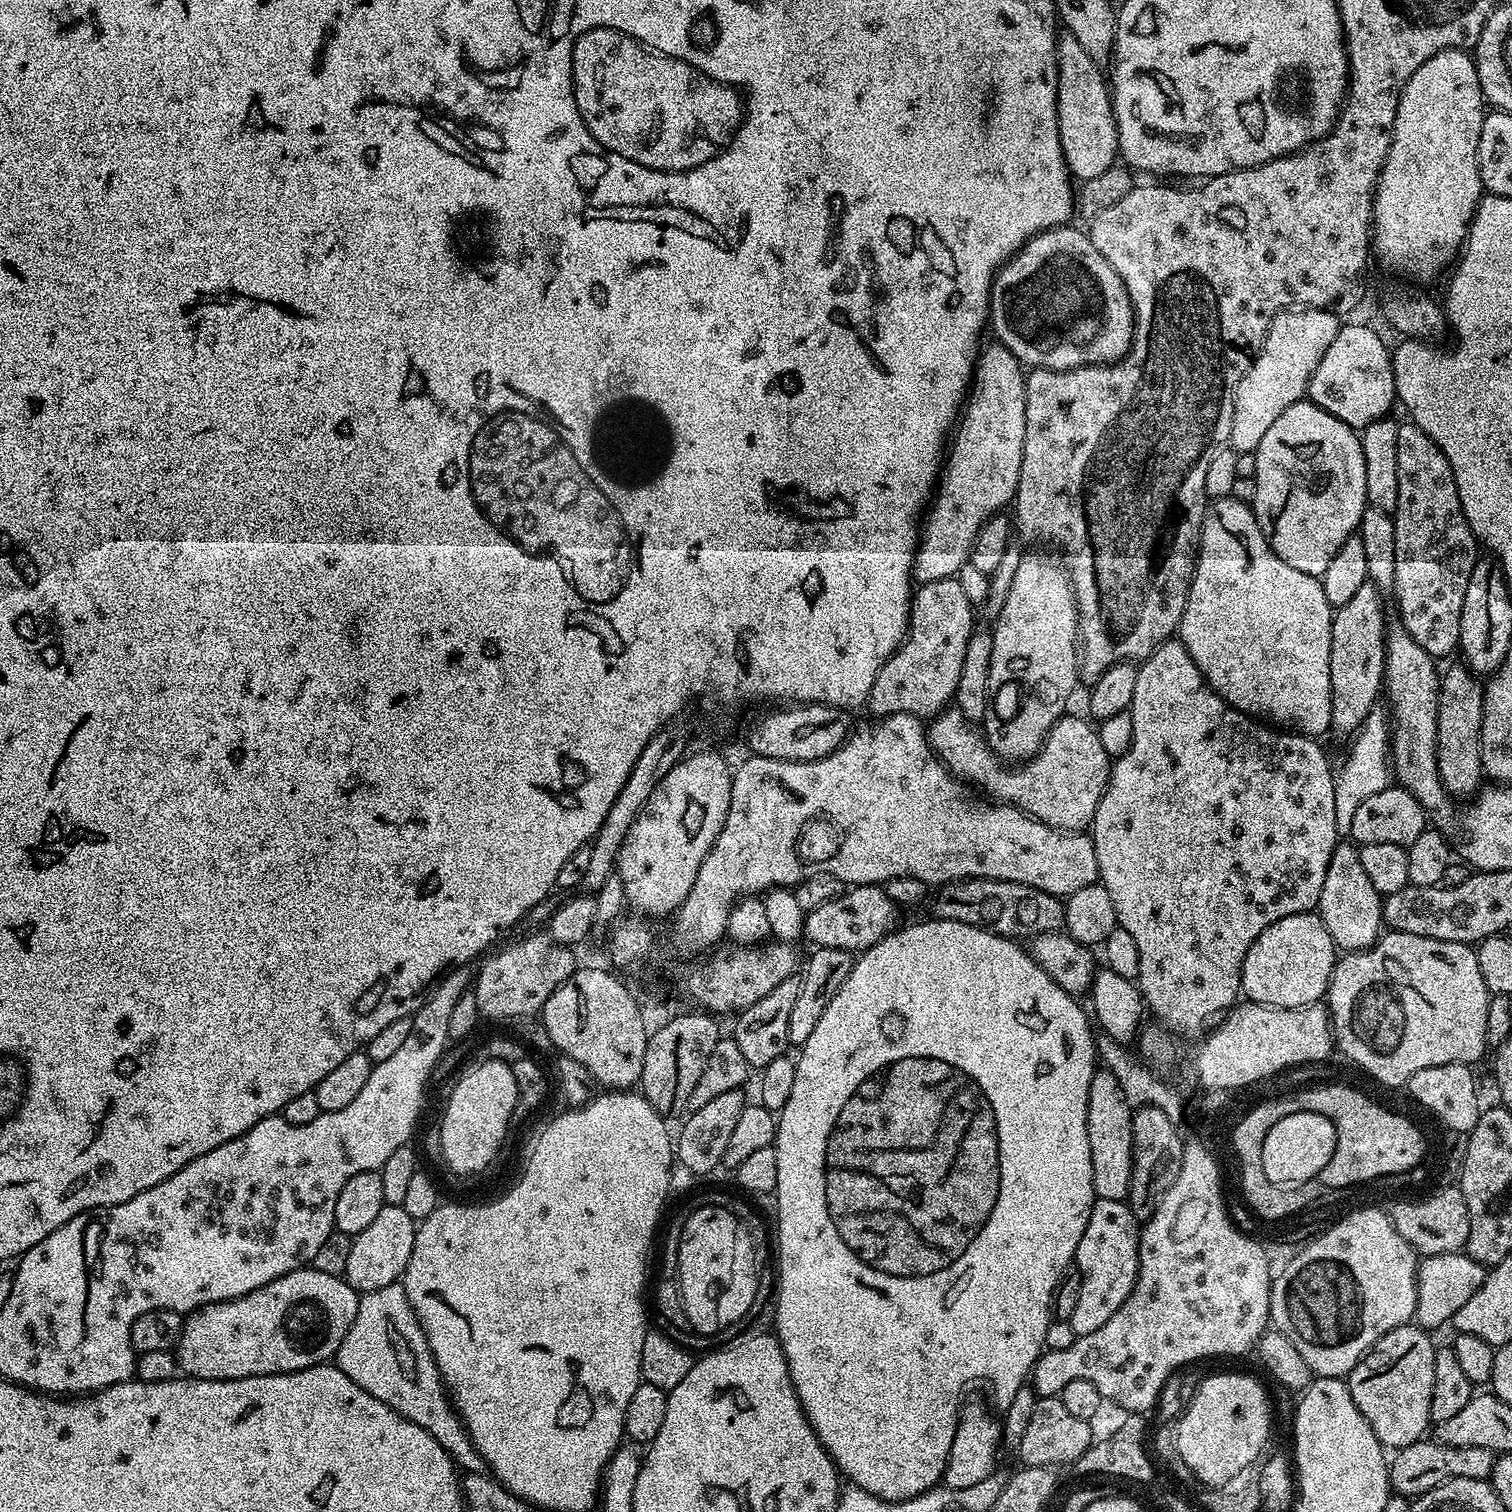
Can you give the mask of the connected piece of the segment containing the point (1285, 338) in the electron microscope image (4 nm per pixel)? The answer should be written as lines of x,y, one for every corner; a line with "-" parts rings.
1325,308
1285,310
1272,317
1272,324
1255,360
1236,387
1232,429
1227,439
1236,453
1255,453
1266,430
1274,426
1274,418
1282,415
1290,405
1305,399
1308,380
1341,325
1337,313
1327,312

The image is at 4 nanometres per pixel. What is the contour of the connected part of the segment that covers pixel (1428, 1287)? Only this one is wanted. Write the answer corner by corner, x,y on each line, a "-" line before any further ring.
1463,1251
1423,1257
1417,1273
1415,1323
1425,1330
1447,1325
1454,1318
1454,1314
1458,1314
1458,1310
1476,1299
1485,1277
1485,1265
1470,1258

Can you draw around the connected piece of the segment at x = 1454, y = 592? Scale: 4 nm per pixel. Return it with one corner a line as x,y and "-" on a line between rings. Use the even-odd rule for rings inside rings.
1411,422
1397,427
1396,450
1398,458
1398,502
1392,516
1394,522
1394,574
1392,588
1396,592
1396,608
1400,611
1399,623
1433,658
1448,656
1457,651
1460,642
1460,615
1462,598
1470,570
1476,565
1478,541
1470,530
1460,508
1458,486
1448,459
1421,428

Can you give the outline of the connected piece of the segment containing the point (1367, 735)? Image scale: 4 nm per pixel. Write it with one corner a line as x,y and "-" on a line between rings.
1373,710
1368,713
1364,723
1351,737
1352,745
1349,746
1340,768
1338,764
1334,786
1334,822
1337,833
1351,833
1354,810
1358,810
1358,806
1362,806
1366,798
1378,794
1378,790
1386,790
1393,783
1394,772
1390,767
1390,724
1385,713
1381,712

